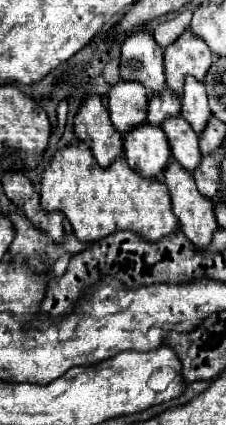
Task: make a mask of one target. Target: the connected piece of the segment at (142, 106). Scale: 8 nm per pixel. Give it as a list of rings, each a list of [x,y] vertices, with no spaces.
[[[119,81],[107,95],[109,115],[115,129],[125,135],[131,129],[139,127],[147,119],[147,91],[141,83],[123,83]]]

